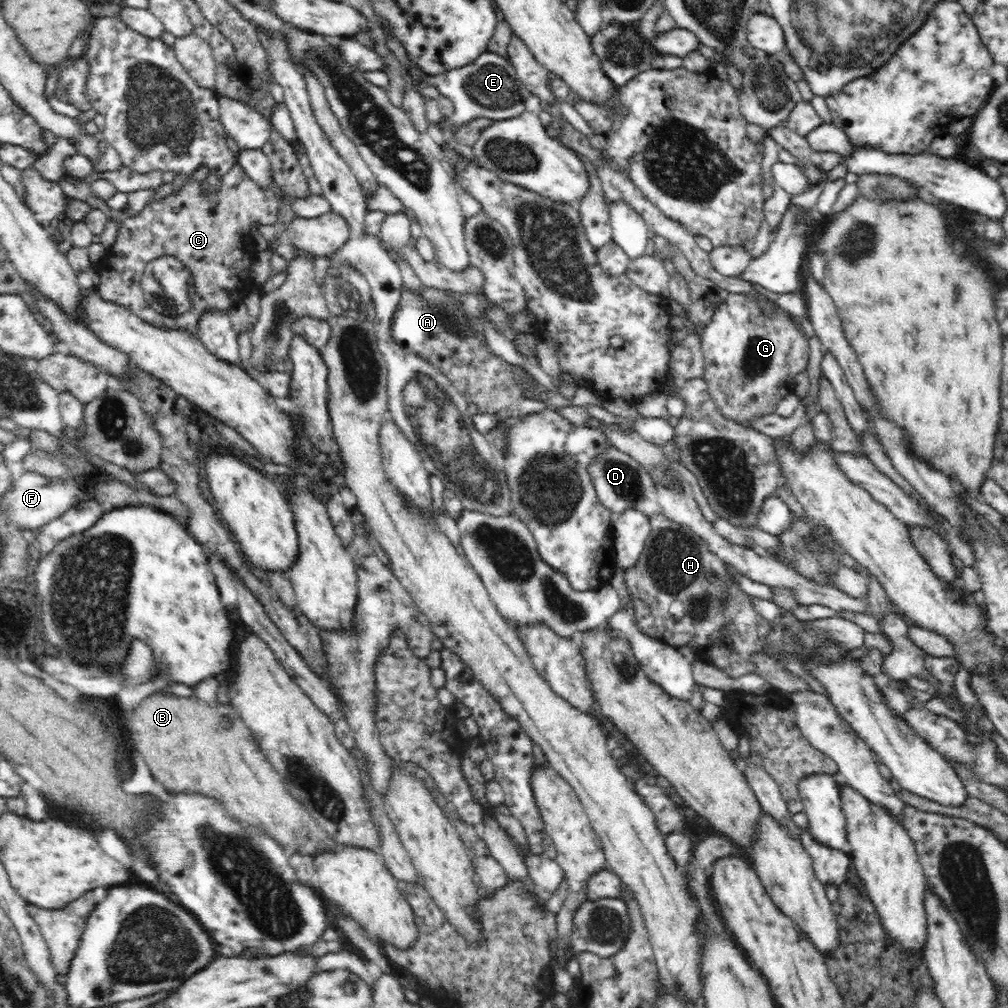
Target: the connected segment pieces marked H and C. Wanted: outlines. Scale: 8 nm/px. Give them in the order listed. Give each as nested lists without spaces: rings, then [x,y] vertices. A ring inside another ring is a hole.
[[[652,515],[649,519],[651,533],[645,540],[645,550],[641,554],[639,561],[624,572],[626,588],[628,589],[628,592],[632,594],[633,598],[636,626],[649,637],[664,641],[670,646],[679,647],[690,645],[690,647],[696,651],[698,660],[712,663],[716,668],[724,671],[726,675],[730,675],[730,677],[738,678],[746,673],[753,672],[754,666],[750,658],[752,658],[752,654],[760,653],[762,651],[764,639],[768,636],[771,623],[763,621],[762,617],[756,613],[754,605],[752,605],[752,601],[750,601],[750,596],[744,593],[744,591],[740,589],[740,585],[738,585],[736,579],[728,574],[726,567],[724,567],[724,562],[708,549],[708,545],[704,542],[704,539],[696,536],[696,533],[692,532],[690,527],[674,522],[674,520],[664,515]]]
[[[238,162],[232,165],[232,168],[222,175],[221,181],[217,191],[210,193],[209,195],[202,195],[203,182],[206,180],[207,173],[205,169],[198,169],[182,183],[182,188],[177,193],[171,193],[161,198],[159,201],[150,201],[143,209],[135,214],[133,217],[126,217],[126,219],[120,221],[119,231],[116,236],[116,240],[111,247],[108,248],[104,258],[93,265],[97,273],[100,275],[100,283],[94,289],[97,291],[102,300],[119,304],[120,306],[130,309],[142,320],[149,322],[157,327],[162,327],[168,330],[185,330],[189,334],[198,336],[197,324],[199,323],[202,313],[220,310],[230,310],[232,306],[236,306],[238,302],[242,302],[243,298],[247,296],[247,293],[255,286],[253,284],[253,278],[251,277],[251,263],[253,256],[256,254],[255,243],[250,234],[250,226],[254,223],[258,224],[274,224],[277,220],[276,213],[278,211],[278,200],[274,195],[272,189],[262,189],[258,183],[254,183],[246,171],[239,165]],[[126,270],[132,270],[132,282],[126,284],[121,276],[124,276]]]

